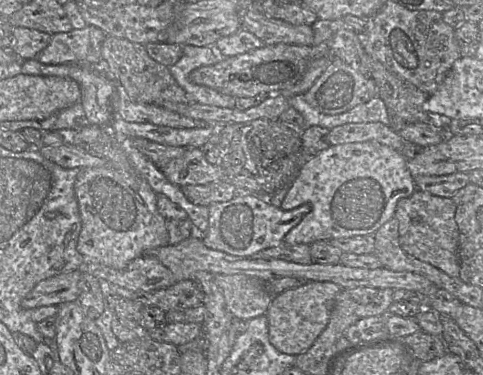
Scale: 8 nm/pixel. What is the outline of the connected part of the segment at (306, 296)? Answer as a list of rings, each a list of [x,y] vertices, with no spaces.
[[[307,282],[274,295],[266,312],[271,344],[284,354],[297,356],[305,353],[328,325],[336,296],[342,290],[332,282]]]

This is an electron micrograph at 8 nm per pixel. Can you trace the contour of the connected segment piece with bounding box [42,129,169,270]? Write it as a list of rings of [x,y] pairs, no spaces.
[[[78,129],[44,132],[42,143],[46,146],[75,145],[107,160],[104,167],[81,169],[75,183],[82,222],[77,250],[85,257],[86,265],[100,263],[122,270],[147,250],[169,245],[167,221],[157,207],[158,195],[147,180],[135,171],[121,143],[84,143],[79,138]]]

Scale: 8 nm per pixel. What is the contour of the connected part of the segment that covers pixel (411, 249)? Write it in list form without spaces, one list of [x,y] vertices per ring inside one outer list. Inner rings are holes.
[[[416,189],[411,196],[398,201],[394,217],[399,223],[399,243],[406,253],[431,264],[452,278],[459,278],[459,229],[455,212],[456,205],[452,198]]]

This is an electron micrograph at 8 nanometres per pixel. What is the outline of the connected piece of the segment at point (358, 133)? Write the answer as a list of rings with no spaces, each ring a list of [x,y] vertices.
[[[381,122],[348,123],[330,130],[332,146],[365,141],[376,141],[399,152],[406,142],[398,132]]]

